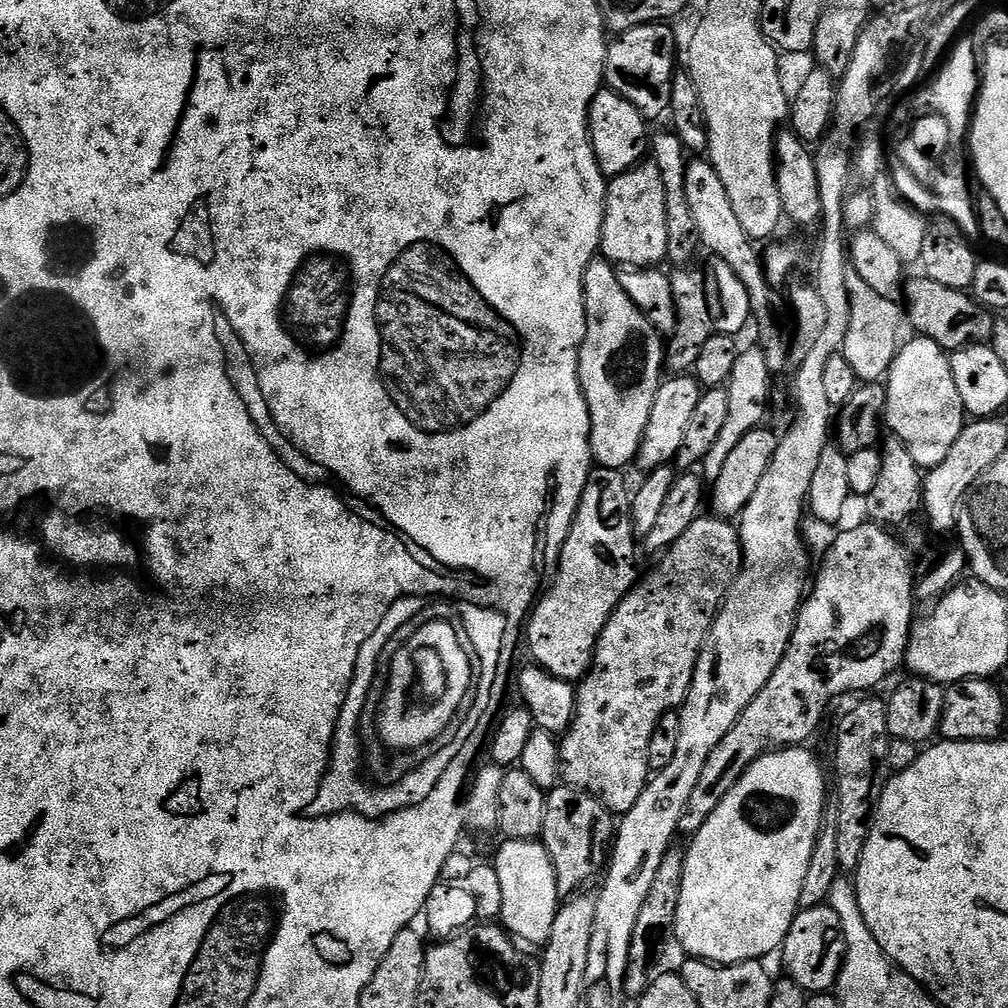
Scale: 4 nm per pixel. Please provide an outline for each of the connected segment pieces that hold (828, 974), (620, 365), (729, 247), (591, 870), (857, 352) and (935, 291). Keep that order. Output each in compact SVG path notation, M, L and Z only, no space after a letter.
M827 906L805 908L797 911L794 922L786 934L782 945L787 975L809 994L824 994L835 989L840 969L844 966L844 955L848 953L848 943L842 930L840 916Z
M597 258L590 262L590 266L584 275L584 305L586 306L586 314L588 315L588 329L584 335L584 341L580 347L580 385L584 391L586 398L586 406L590 414L590 446L592 447L592 459L601 468L619 468L627 469L627 464L631 465L635 461L640 444L644 440L644 431L646 430L646 422L650 422L650 410L654 410L654 398L658 394L662 383L662 375L666 368L666 344L662 339L662 334L655 326L646 318L646 314L642 314L642 310L638 310L638 306L630 298L630 294L626 294L626 290L622 290L622 282L620 281L617 269L609 264L603 258Z
M707 158L689 159L688 169L686 170L686 196L690 198L690 210L694 213L694 226L698 226L698 238L702 245L703 251L706 253L713 252L711 255L715 259L726 262L726 266L730 266L730 270L734 270L734 274L738 274L738 278L742 278L742 286L746 286L746 290L752 299L752 314L755 323L760 323L760 340L762 351L768 367L773 373L780 374L787 364L790 364L790 348L780 337L780 332L771 324L772 320L772 292L768 289L770 285L769 277L766 275L764 261L761 253L756 253L757 245L746 234L746 230L742 230L742 225L738 223L738 217L734 214L734 206L730 206L730 197L726 195L726 186L722 186L722 178L718 178L718 170L714 170L711 160Z
M557 786L547 793L546 822L542 833L544 849L556 867L556 881L561 897L568 898L583 886L587 880L592 880L605 871L610 860L610 849L614 843L614 816L608 807L597 796L592 796L582 788Z
M852 263L846 266L845 277L846 290L851 295L851 318L842 355L855 370L861 383L879 383L887 375L899 349L898 334L900 320L902 324L902 308L897 301L883 298L880 290L871 289L859 277L858 270L855 270Z
M922 274L909 279L902 293L906 305L906 320L916 327L921 336L938 342L938 346L949 353L957 352L970 344L988 344L994 331L994 316L989 309L976 303L967 291L941 286L939 282L930 282Z

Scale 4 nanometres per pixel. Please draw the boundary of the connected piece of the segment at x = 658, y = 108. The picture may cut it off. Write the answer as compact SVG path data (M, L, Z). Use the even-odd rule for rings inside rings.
M657 22L655 24L643 24L634 26L630 30L619 33L608 45L608 57L604 63L604 79L607 87L617 92L630 106L638 106L644 119L655 122L660 115L667 113L670 109L670 90L672 89L672 78L678 71L676 65L676 32L673 25L668 22Z

